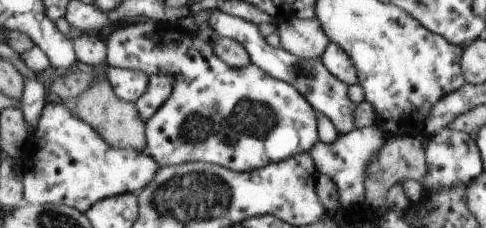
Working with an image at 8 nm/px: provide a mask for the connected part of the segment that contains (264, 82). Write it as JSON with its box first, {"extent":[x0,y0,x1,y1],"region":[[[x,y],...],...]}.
{"extent":[108,20,319,172],"region":[[[152,20],[139,21],[138,24],[121,25],[110,36],[108,41],[108,65],[109,67],[117,67],[119,69],[131,69],[143,71],[149,77],[157,75],[157,73],[171,73],[176,76],[177,82],[173,96],[157,111],[157,114],[147,123],[147,140],[149,155],[154,157],[159,164],[163,166],[177,166],[188,162],[210,162],[218,164],[237,172],[253,172],[263,170],[265,167],[271,166],[273,163],[283,162],[287,159],[305,154],[311,151],[319,140],[319,114],[315,110],[313,104],[307,100],[297,87],[291,83],[286,83],[284,80],[276,79],[269,72],[265,72],[257,64],[238,69],[230,67],[219,55],[215,52],[215,42],[205,40],[199,37],[199,29],[183,28],[181,25],[173,22],[153,22]]]}

